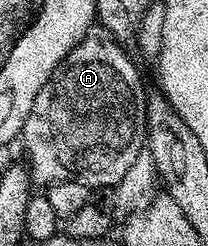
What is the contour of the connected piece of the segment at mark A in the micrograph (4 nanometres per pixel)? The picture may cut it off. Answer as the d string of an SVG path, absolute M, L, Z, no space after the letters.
M90 31L66 54L64 62L52 72L50 79L42 87L42 91L38 91L38 95L34 99L34 107L22 130L24 153L28 156L26 164L29 173L32 174L33 182L37 186L47 187L63 181L77 181L89 187L95 187L95 185L100 185L96 187L115 187L122 179L122 175L126 175L126 171L130 171L130 163L134 163L134 159L138 159L138 155L146 145L146 88L144 89L144 81L140 78L140 73L136 70L136 65L132 62L132 57L128 52L129 50L118 44L110 34L103 31Z

